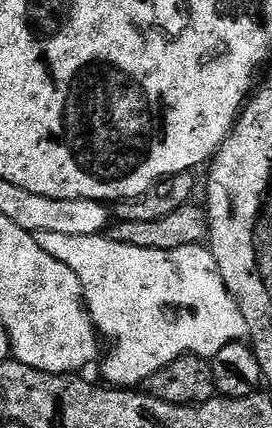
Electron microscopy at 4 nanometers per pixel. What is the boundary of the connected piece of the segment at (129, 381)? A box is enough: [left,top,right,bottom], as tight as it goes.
[34,232,248,389]

